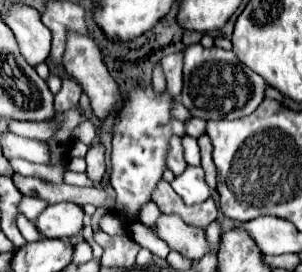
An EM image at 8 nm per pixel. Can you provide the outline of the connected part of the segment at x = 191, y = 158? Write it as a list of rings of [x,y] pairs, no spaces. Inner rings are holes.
[[[183,136],[181,138],[181,144],[183,144],[183,150],[185,150],[185,162],[191,164],[191,166],[197,166],[201,162],[197,140],[191,138],[191,136]]]

